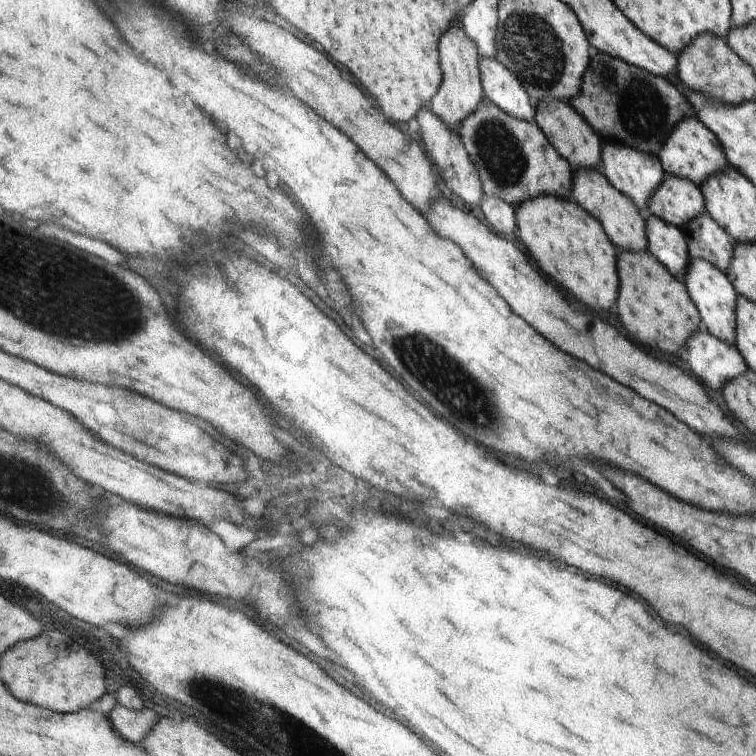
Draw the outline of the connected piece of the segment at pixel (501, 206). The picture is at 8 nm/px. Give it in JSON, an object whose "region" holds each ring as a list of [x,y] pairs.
{"region":[[[483,193],[480,210],[484,212],[490,226],[498,233],[516,233],[516,217],[514,206],[508,204],[503,198],[488,193]]]}

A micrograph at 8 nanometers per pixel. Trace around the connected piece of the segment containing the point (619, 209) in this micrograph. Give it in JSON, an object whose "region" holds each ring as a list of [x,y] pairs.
{"region":[[[601,168],[577,170],[572,200],[583,207],[584,210],[587,210],[594,218],[599,219],[603,229],[607,231],[608,238],[611,238],[612,242],[615,242],[616,246],[619,246],[622,250],[644,252],[646,244],[650,244],[646,242],[647,232],[644,232],[644,220],[642,220],[641,212],[638,212],[635,202],[628,195],[616,190],[616,187],[612,186]]]}

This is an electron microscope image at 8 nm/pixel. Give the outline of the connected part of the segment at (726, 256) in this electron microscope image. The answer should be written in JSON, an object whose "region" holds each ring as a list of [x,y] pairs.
{"region":[[[704,210],[702,216],[684,225],[683,233],[687,235],[693,259],[705,258],[725,274],[730,266],[736,242],[724,227]]]}

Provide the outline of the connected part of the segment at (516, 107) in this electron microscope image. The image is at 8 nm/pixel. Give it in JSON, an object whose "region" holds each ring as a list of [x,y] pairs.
{"region":[[[482,57],[480,70],[486,98],[517,119],[535,122],[536,108],[527,89],[498,57]]]}

